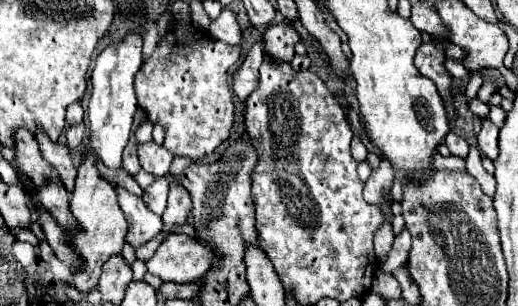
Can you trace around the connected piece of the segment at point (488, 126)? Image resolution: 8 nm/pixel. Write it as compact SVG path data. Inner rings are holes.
M485 118L481 132L477 134L477 142L481 152L491 160L497 156L497 136L499 136L499 128L489 118Z

